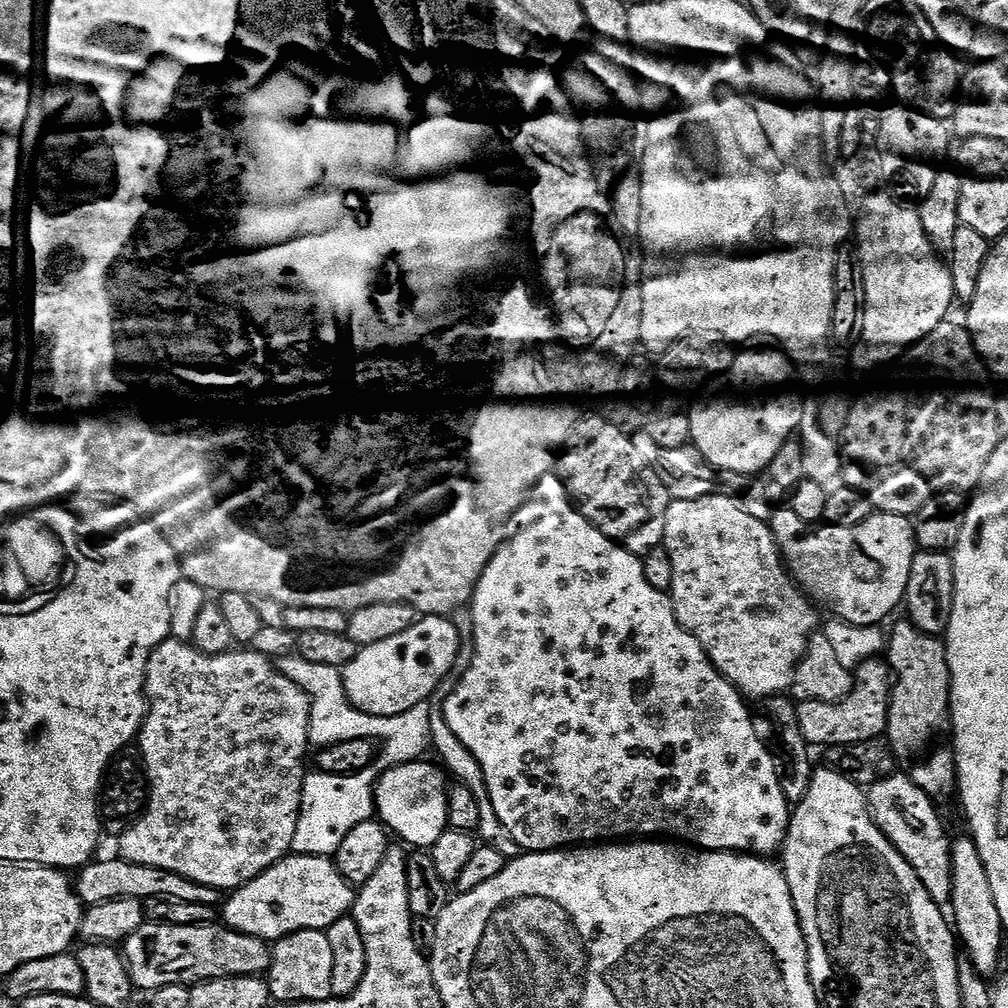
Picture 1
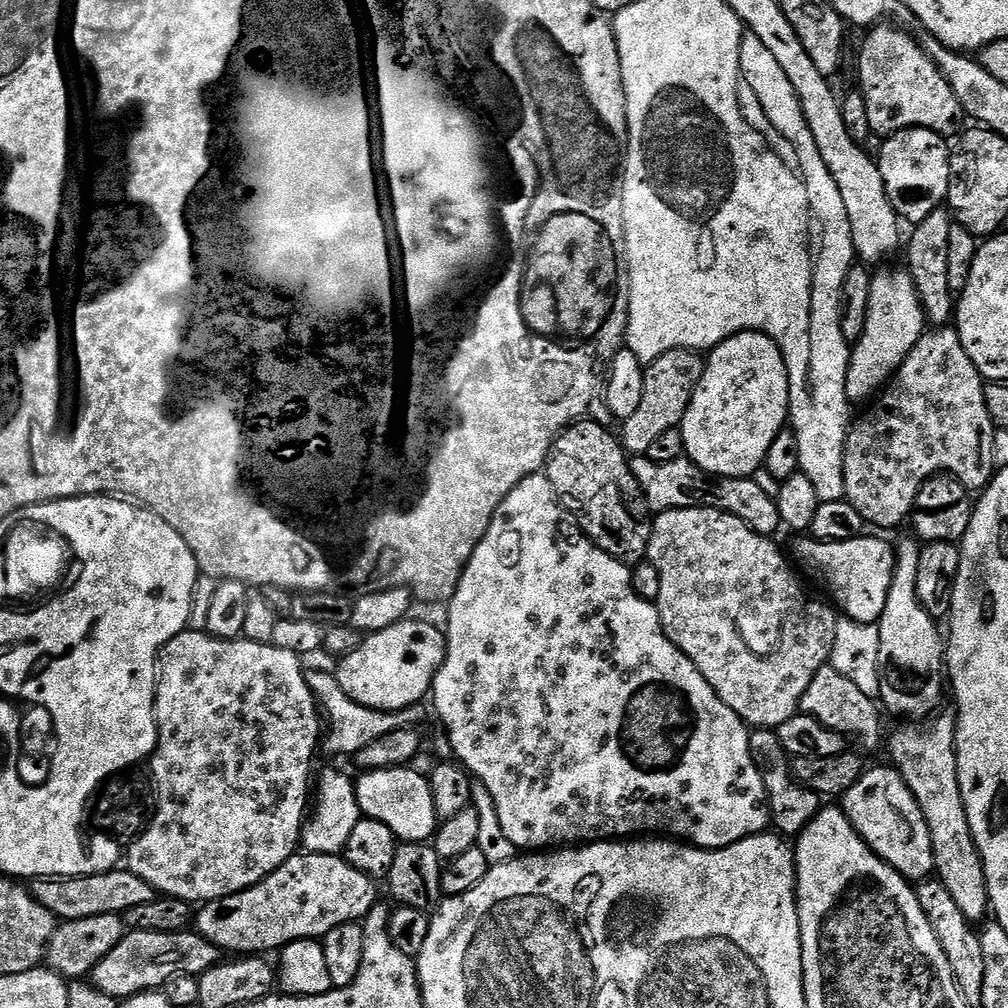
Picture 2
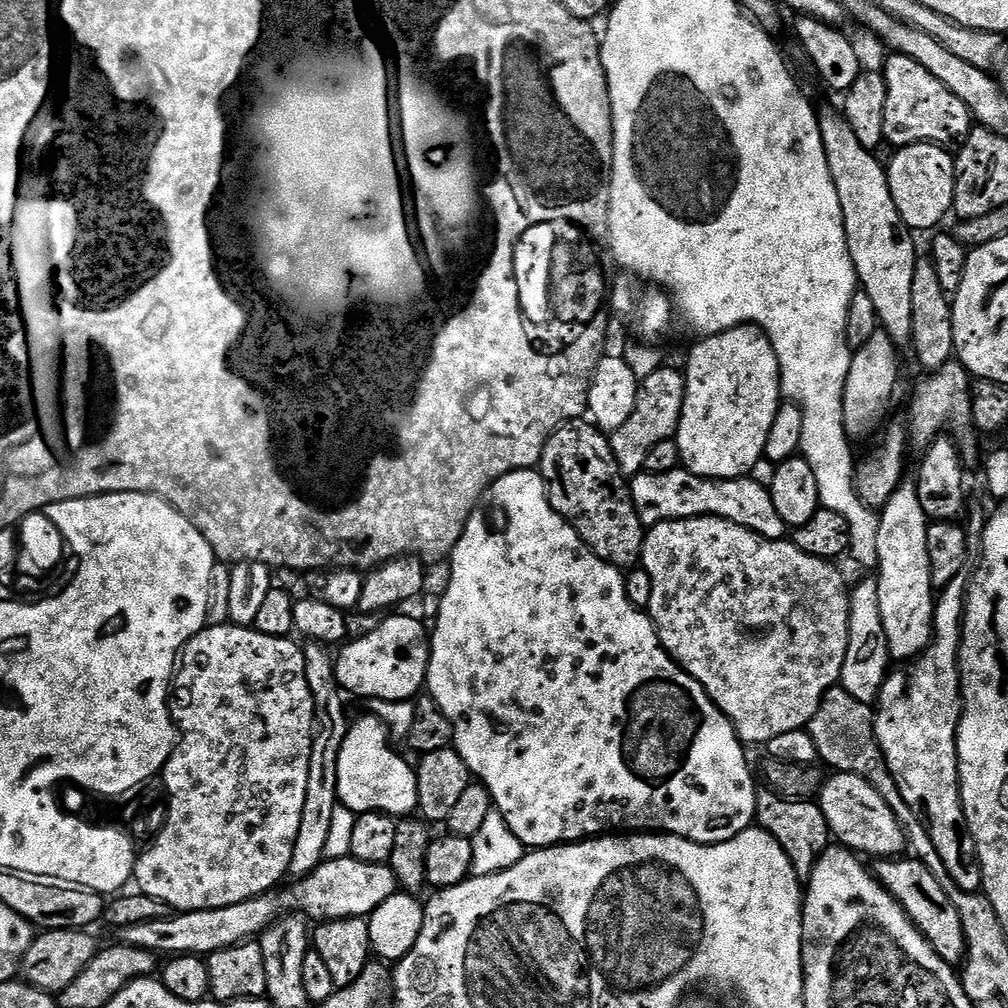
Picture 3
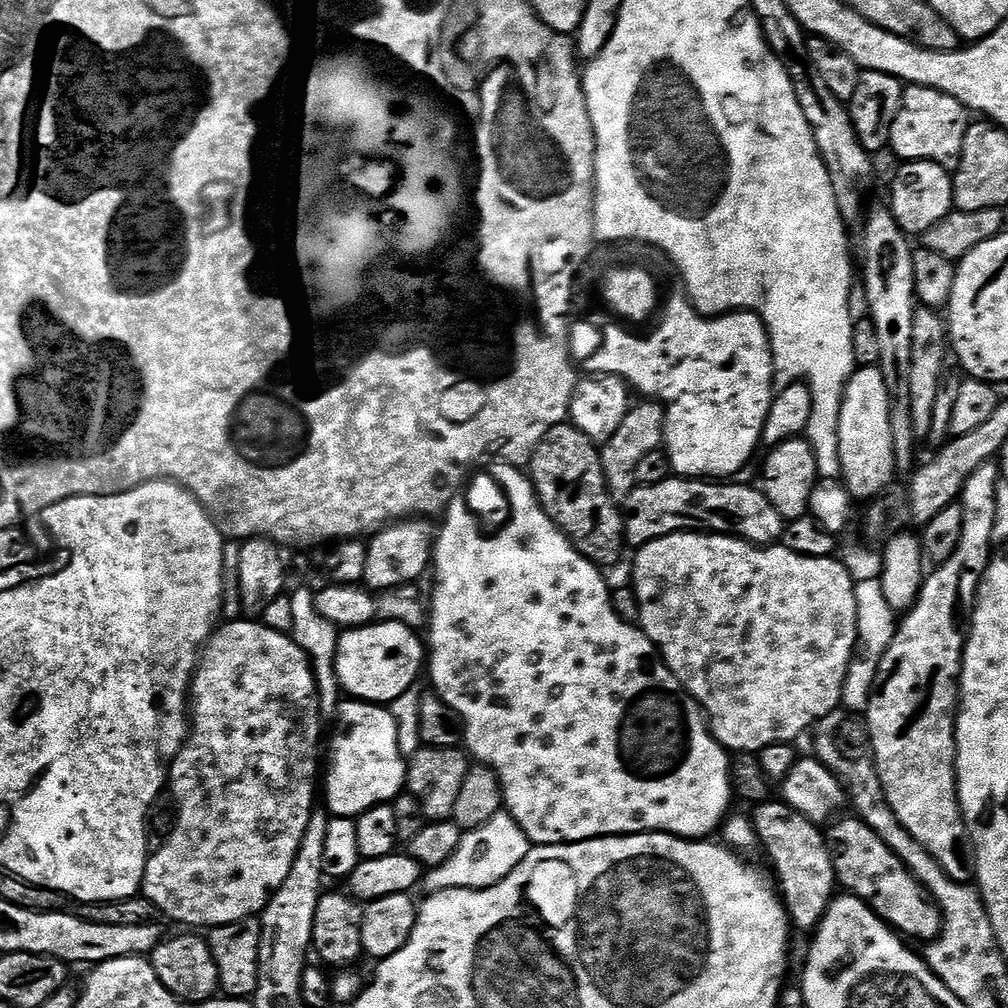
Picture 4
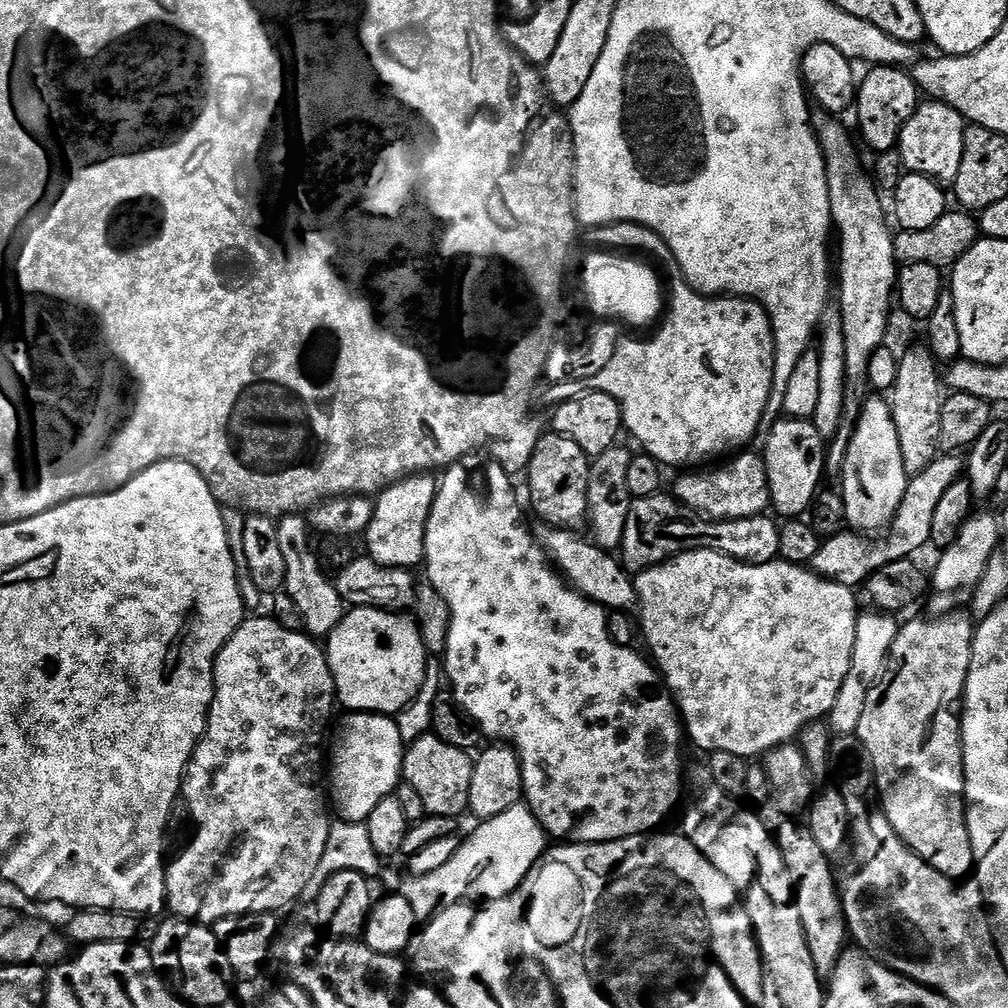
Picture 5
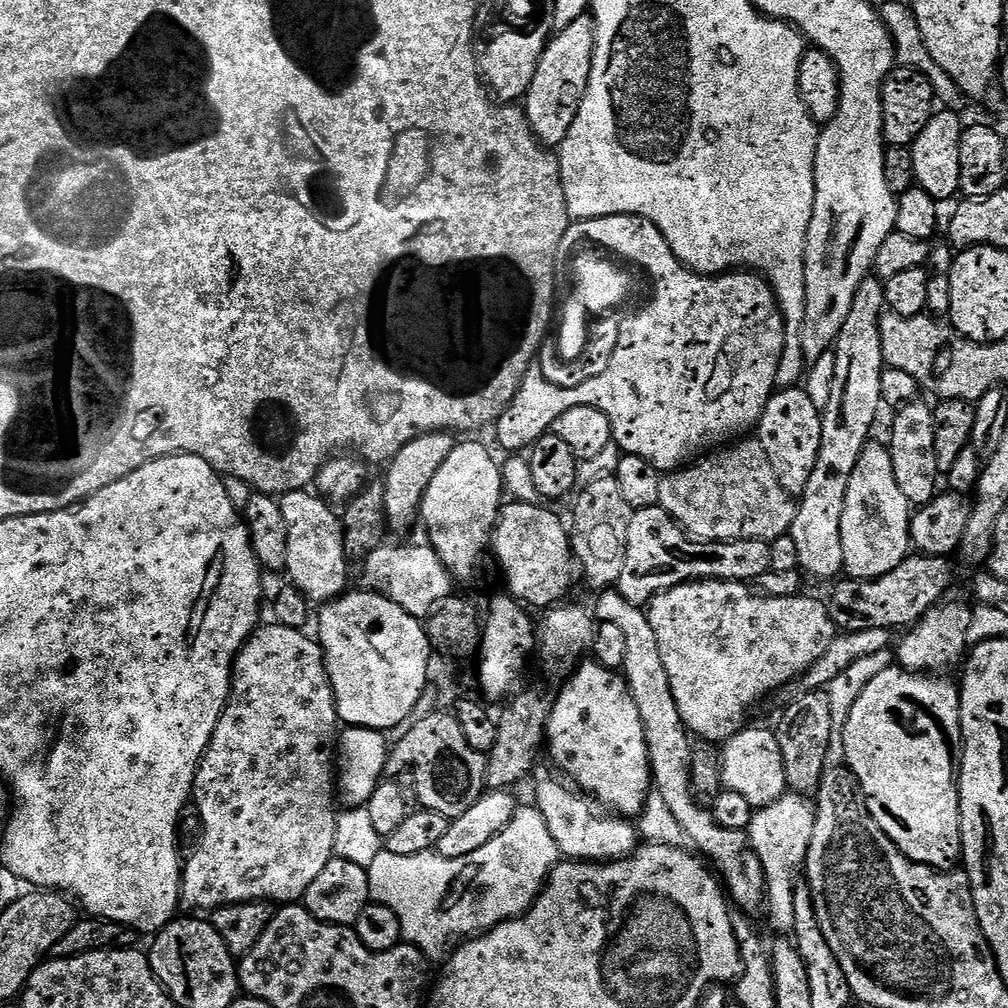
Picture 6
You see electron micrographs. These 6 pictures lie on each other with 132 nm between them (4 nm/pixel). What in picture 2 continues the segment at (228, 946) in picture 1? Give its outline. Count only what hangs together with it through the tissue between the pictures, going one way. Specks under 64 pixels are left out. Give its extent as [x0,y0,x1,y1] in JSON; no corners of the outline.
[90,930,222,1002]

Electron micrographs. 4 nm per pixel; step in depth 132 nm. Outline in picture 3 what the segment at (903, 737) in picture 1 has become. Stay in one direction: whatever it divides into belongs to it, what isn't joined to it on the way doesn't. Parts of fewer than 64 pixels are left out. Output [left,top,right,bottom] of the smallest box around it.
[876,483,934,661]

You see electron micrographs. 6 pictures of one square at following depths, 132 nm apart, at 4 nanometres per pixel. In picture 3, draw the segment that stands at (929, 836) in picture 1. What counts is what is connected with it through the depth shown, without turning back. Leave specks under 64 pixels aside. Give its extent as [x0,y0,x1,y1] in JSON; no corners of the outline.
[818,772,905,858]

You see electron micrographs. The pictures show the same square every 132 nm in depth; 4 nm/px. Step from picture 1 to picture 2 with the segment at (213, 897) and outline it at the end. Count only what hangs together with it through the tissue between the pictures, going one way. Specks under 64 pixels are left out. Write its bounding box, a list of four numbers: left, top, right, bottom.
[30,870,158,921]

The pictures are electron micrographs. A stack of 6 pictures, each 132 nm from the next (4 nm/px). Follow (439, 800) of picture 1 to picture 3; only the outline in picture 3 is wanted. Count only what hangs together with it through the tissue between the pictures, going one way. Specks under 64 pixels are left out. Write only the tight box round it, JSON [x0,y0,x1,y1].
[338,714,418,818]

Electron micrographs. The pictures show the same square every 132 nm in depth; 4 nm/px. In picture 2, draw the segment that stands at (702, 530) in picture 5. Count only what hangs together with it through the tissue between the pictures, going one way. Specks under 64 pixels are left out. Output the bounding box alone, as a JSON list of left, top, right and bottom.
[630,454,781,538]

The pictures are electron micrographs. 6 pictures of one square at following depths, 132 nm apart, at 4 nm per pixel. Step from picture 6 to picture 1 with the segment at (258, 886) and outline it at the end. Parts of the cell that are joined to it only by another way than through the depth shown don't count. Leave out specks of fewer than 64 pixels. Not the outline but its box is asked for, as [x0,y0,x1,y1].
[119,638,310,890]

